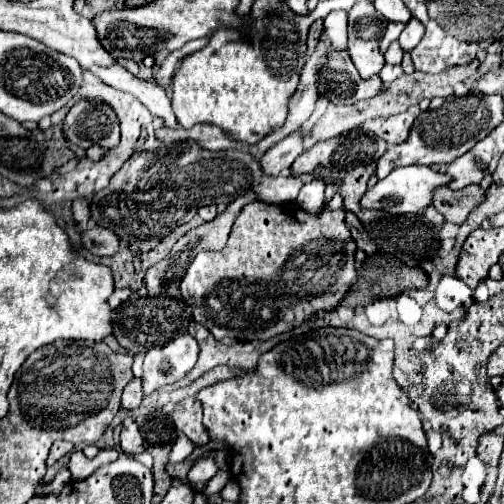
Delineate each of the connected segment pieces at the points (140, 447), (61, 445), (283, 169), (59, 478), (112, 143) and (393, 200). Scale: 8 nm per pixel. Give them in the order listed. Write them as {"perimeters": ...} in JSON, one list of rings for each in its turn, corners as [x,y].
{"perimeters":[[[[126,417],[120,431],[120,447],[124,453],[142,453],[144,451],[144,439],[138,431],[138,425],[132,417]]],[[[56,441],[50,449],[50,455],[48,455],[48,465],[54,465],[58,459],[62,459],[64,455],[68,455],[72,451],[72,443],[66,443],[66,441]]],[[[300,131],[288,135],[286,139],[282,139],[280,143],[276,143],[272,149],[266,151],[266,155],[260,159],[260,169],[264,171],[264,175],[282,175],[288,173],[294,159],[302,153],[302,139],[300,139]]],[[[64,467],[64,469],[60,469],[58,473],[56,473],[56,477],[50,481],[50,485],[48,487],[38,487],[38,491],[36,491],[36,495],[50,495],[50,493],[58,493],[66,483],[70,481],[70,471],[68,471],[68,467]]],[[[98,99],[76,101],[68,111],[62,129],[64,135],[82,149],[92,145],[112,149],[120,143],[120,123],[116,113],[112,113],[112,107],[106,107],[106,103],[100,103]]],[[[406,165],[406,167],[394,167],[390,175],[380,179],[374,187],[366,189],[366,193],[360,199],[360,205],[364,209],[380,209],[392,215],[404,215],[404,213],[420,213],[428,205],[432,205],[432,191],[438,185],[446,185],[450,179],[444,173],[432,171],[426,165]]]]}

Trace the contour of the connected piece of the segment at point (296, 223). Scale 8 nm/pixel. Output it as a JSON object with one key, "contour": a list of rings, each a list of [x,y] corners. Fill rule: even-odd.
{"contour":[[[254,201],[242,207],[222,251],[202,251],[194,257],[180,283],[180,291],[184,301],[192,307],[194,321],[210,329],[212,335],[240,335],[240,341],[266,341],[302,325],[318,311],[338,307],[342,297],[356,283],[354,253],[356,243],[344,223],[342,209],[306,213],[294,203],[268,205]]]}

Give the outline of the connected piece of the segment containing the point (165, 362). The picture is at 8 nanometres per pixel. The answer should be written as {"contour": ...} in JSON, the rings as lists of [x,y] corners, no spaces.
{"contour":[[[184,333],[164,347],[150,349],[144,357],[144,395],[182,379],[196,365],[198,351],[198,341],[190,333]]]}

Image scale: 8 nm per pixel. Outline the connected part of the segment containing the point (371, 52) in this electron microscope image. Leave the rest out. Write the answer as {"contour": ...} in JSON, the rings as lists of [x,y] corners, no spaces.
{"contour":[[[352,9],[348,13],[348,51],[358,73],[368,79],[386,65],[378,47],[388,21],[380,19],[376,9]]]}

